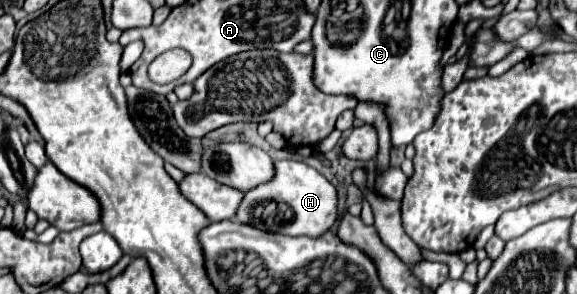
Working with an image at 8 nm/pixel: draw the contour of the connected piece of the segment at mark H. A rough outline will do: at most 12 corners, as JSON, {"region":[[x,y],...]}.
{"region":[[304,161],[244,195],[236,221],[290,237],[338,223],[338,193]]}

